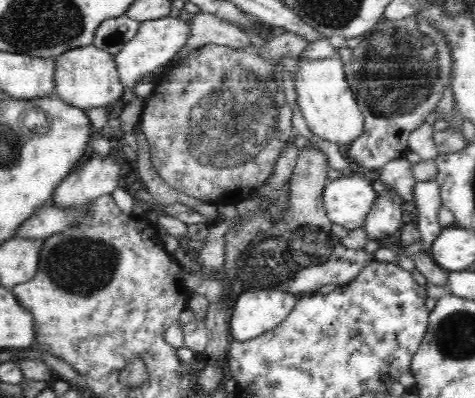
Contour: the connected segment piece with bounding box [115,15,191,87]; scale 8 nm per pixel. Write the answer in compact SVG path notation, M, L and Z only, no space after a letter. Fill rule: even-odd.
M168 15L140 23L137 35L124 44L120 52L115 54L115 63L120 82L124 86L133 87L141 80L152 77L158 66L168 66L169 62L178 56L190 34L190 24L182 22L182 17L170 18L170 15Z

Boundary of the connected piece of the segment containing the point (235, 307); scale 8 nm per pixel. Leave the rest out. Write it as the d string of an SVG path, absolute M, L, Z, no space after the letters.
M280 289L246 290L244 294L236 294L229 309L232 340L250 340L273 330L286 320L299 299Z

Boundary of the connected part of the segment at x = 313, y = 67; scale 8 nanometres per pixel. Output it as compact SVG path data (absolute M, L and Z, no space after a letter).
M339 56L320 58L314 62L300 62L300 72L295 76L295 90L298 90L297 103L308 128L328 142L340 146L352 144L364 130L365 118L359 109L355 93L347 83L343 62Z

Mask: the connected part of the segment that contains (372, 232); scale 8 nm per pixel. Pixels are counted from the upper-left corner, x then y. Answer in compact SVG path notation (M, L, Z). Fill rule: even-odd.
M389 190L384 194L378 194L378 200L372 206L364 224L364 230L370 240L380 243L388 240L392 234L396 234L403 226L400 209L400 200Z

